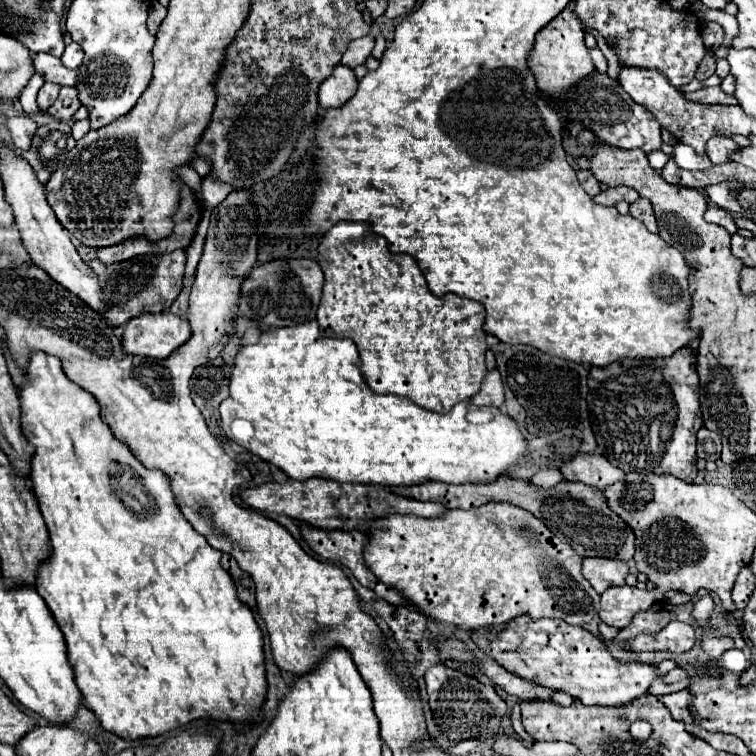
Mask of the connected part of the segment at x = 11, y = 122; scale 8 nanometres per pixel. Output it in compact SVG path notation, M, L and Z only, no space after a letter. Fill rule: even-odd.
M11 116L11 118L7 118L5 126L11 134L13 144L19 150L25 150L25 146L29 146L29 142L37 130L37 124L29 116Z

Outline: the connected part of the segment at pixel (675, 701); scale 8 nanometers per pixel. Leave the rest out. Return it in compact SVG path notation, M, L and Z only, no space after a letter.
M681 690L681 692L673 692L673 694L667 694L667 696L661 696L661 702L665 702L665 706L669 708L671 716L685 722L685 724L691 724L695 722L693 720L693 714L689 710L689 700L691 700L691 692L689 690Z

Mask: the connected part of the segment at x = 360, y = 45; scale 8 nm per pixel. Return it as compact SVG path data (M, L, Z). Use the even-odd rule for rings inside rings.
M367 34L363 38L357 38L357 40L351 40L343 58L341 58L341 64L349 66L349 68L365 64L365 60L371 56L373 46L375 46L375 38L371 34Z

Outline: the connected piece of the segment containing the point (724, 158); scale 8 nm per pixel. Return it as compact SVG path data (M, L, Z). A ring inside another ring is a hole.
M711 138L707 142L707 156L711 154L713 164L723 164L731 160L731 154L735 154L739 146L731 138Z

